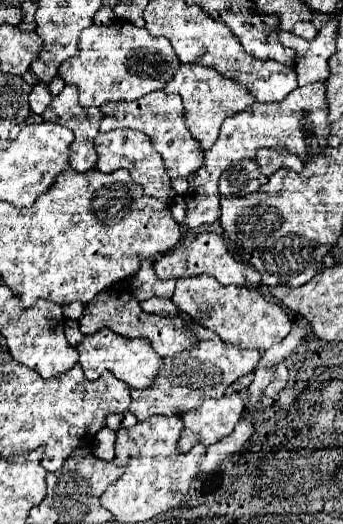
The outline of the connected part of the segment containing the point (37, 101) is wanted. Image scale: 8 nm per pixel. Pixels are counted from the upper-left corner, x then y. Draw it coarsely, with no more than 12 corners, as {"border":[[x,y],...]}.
{"border":[[37,83],[29,95],[31,113],[41,115],[51,103],[51,89]]}

